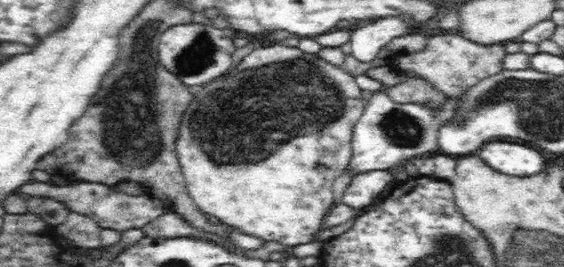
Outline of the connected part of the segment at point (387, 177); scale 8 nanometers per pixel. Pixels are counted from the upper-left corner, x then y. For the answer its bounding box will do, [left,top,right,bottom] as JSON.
[341,170,394,211]

